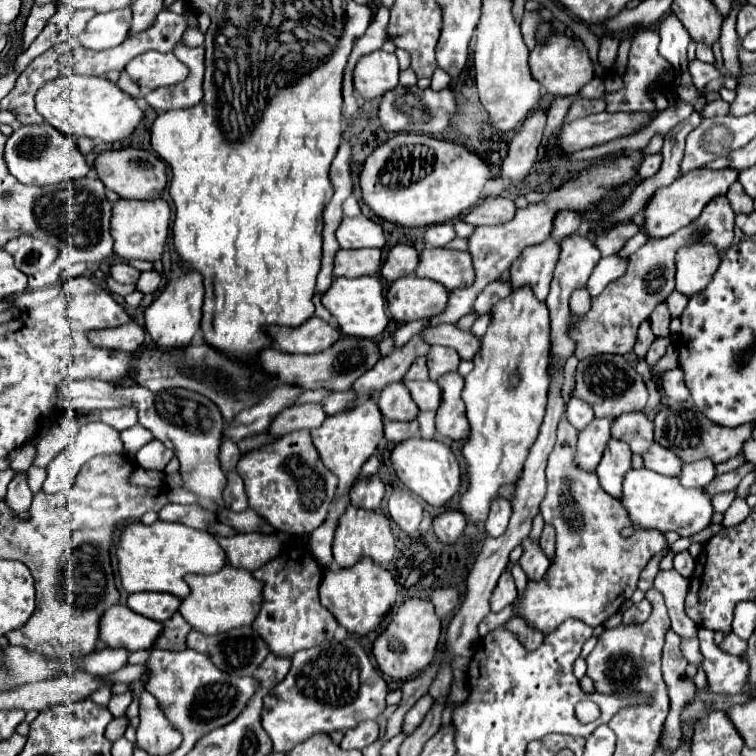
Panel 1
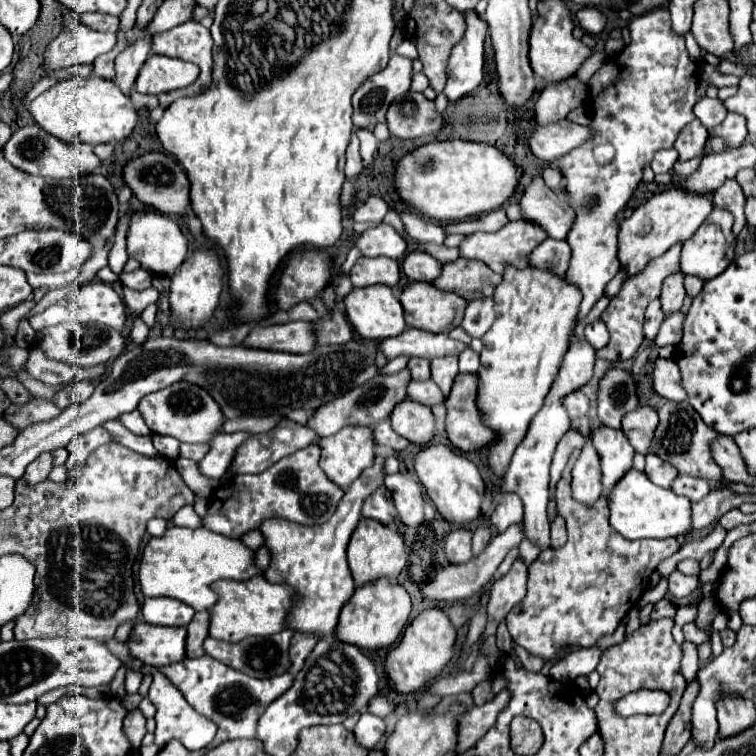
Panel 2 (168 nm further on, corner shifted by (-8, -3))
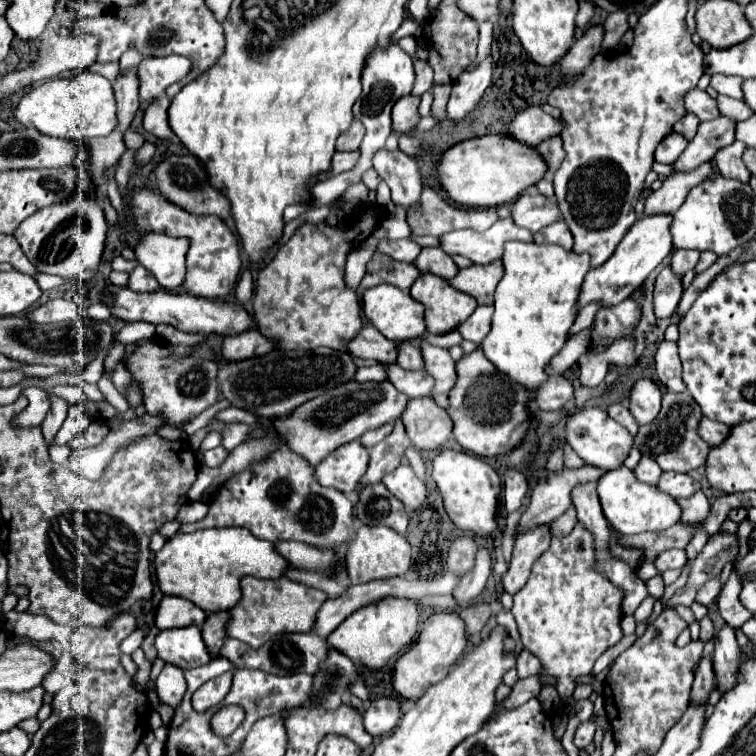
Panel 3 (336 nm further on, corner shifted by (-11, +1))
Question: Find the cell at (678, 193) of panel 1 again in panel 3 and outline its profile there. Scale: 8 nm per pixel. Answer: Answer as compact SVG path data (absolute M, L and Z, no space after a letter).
M647 216L639 218L625 238L619 242L617 252L607 260L607 264L601 264L599 268L591 268L585 276L581 294L579 294L579 308L583 308L589 302L599 302L605 306L615 306L631 296L633 290L637 290L645 278L663 262L663 258L671 252L671 232L669 232L671 216Z

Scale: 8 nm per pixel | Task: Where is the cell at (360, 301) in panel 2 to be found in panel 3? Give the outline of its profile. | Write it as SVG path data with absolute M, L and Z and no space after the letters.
M381 284L381 286L369 288L363 292L363 312L383 336L387 336L389 340L395 340L395 342L417 340L417 338L423 338L427 332L423 304L413 300L409 292L403 292L389 284Z

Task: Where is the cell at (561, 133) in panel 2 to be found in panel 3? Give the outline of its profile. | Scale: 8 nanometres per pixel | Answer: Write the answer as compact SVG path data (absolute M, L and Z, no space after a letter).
M529 106L511 120L509 134L523 144L537 146L541 140L561 134L561 120L545 114L539 106Z

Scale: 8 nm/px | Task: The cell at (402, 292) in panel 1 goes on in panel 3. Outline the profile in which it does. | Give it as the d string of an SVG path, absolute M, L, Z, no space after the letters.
M421 274L411 286L411 296L425 306L427 332L431 334L455 330L477 308L473 296L455 290L447 280L433 274Z

